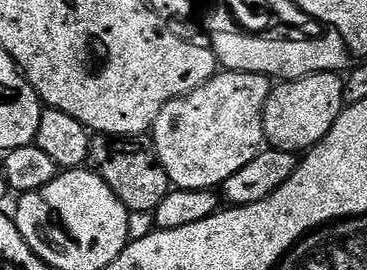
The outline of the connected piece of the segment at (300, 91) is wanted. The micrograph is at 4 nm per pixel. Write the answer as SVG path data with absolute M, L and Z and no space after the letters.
M315 72L300 80L276 83L265 102L263 139L282 152L306 153L329 134L344 107L343 80L334 72Z

